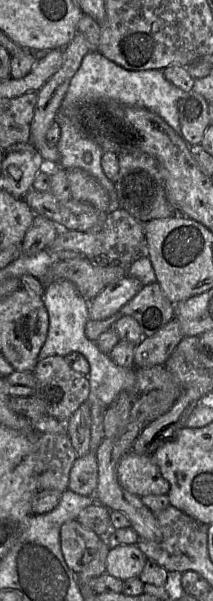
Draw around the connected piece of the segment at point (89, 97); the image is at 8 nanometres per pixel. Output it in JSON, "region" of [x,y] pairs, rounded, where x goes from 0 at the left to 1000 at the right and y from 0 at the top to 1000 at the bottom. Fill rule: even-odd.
{"region":[[[465,85],[404,90],[272,181],[258,205],[282,211],[282,230],[263,245],[282,255],[277,278],[310,283],[385,281],[446,296],[512,326],[521,348],[559,348],[535,304],[484,286],[479,246],[418,230],[380,213],[385,183],[484,168],[535,168],[606,176],[676,180],[746,191],[803,213],[845,223],[836,171],[854,150],[789,135],[765,116],[610,118],[507,100]]]}

